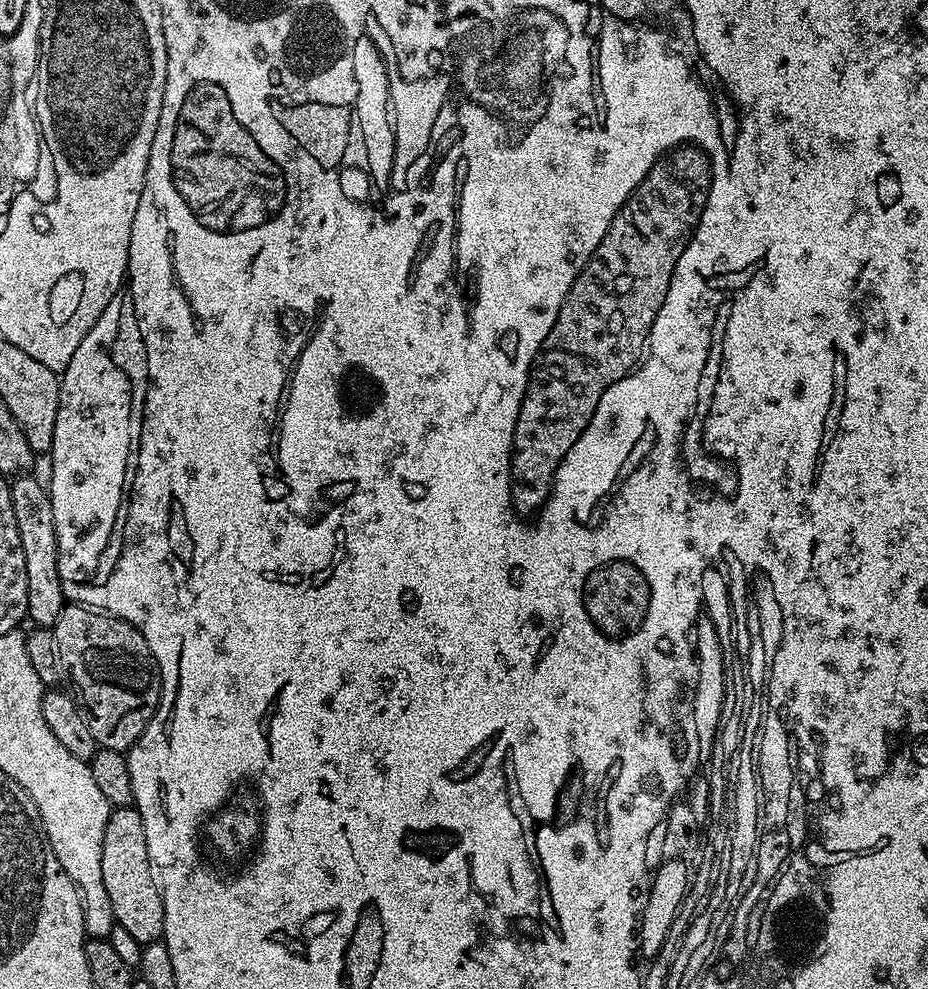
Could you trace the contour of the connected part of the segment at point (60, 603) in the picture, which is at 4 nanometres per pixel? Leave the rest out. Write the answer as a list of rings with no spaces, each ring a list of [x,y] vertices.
[[[20,474],[11,481],[12,501],[14,502],[14,522],[18,522],[18,538],[22,538],[22,550],[26,554],[26,602],[27,619],[37,628],[52,628],[58,622],[66,603],[62,582],[58,574],[58,546],[56,545],[56,527],[54,526],[54,506],[52,494],[35,480],[32,474]]]

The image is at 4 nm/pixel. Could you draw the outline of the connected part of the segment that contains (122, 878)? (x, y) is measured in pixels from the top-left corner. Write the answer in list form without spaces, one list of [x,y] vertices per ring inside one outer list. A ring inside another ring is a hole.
[[[134,806],[113,807],[106,822],[106,838],[102,838],[102,886],[106,886],[110,906],[114,906],[114,918],[117,924],[120,924],[141,946],[153,944],[163,937],[164,899],[160,893],[158,877],[146,850],[146,826],[142,826],[142,818]]]

